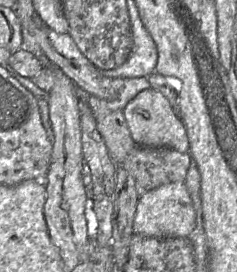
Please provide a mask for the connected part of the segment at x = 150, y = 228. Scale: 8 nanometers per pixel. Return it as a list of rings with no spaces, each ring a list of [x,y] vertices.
[[[185,182],[162,185],[140,196],[133,222],[134,234],[154,238],[187,238],[196,227],[196,213]]]

